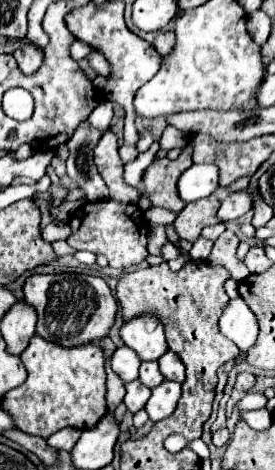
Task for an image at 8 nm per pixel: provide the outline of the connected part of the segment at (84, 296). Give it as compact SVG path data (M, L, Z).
M34 274L24 284L24 300L36 310L36 334L64 348L94 344L110 334L118 304L108 284L84 274Z

